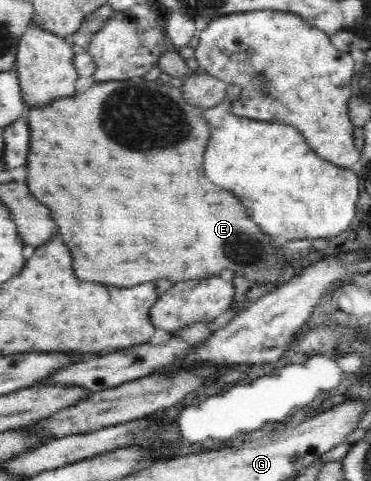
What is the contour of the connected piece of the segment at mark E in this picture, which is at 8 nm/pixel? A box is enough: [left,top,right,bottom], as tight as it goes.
[24,76,285,287]

